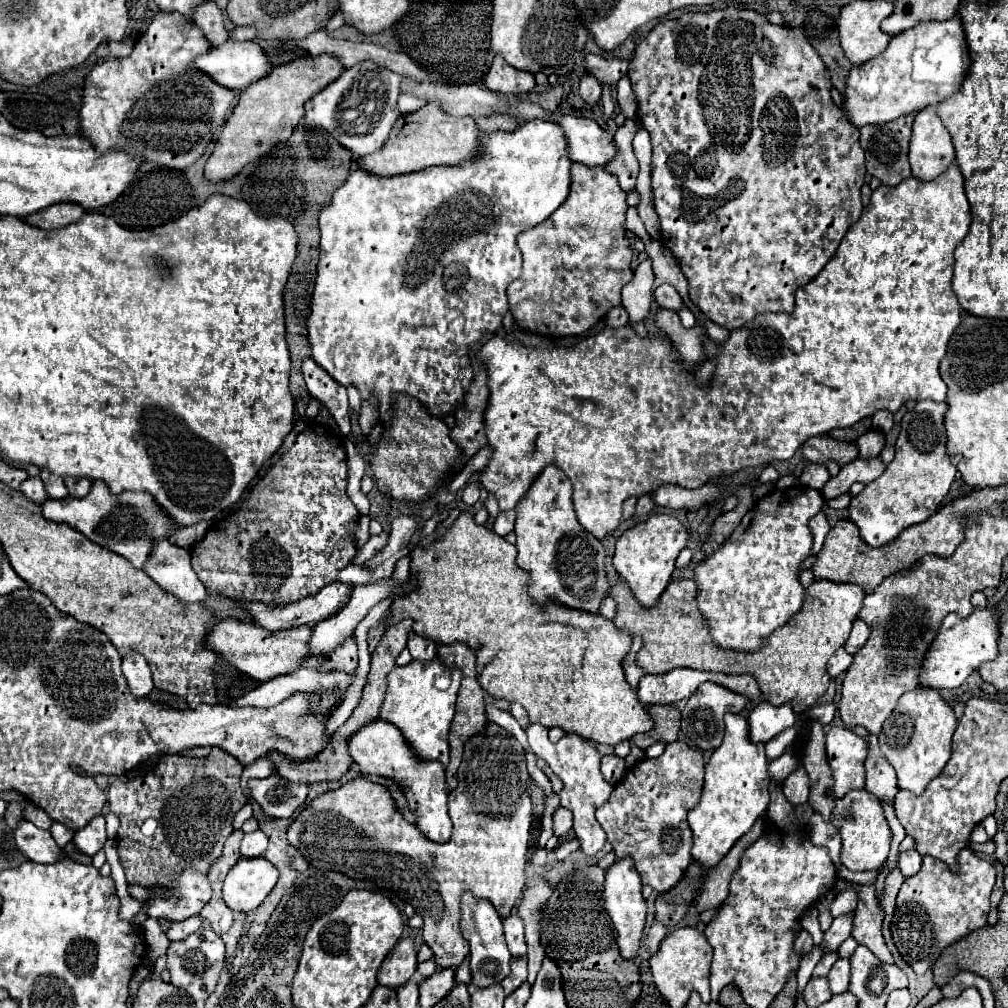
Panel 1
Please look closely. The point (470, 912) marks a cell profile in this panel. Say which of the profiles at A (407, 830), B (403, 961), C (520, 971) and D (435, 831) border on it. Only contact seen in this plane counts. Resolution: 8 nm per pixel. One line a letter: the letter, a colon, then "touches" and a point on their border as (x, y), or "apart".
A: touches (461, 915)
B: apart
C: touches (509, 969)
D: apart

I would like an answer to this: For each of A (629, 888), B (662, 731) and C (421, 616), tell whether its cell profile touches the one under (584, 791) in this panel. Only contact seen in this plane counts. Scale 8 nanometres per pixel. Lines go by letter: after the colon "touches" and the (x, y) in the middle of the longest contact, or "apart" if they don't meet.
A: apart
B: apart
C: touches (582, 737)

